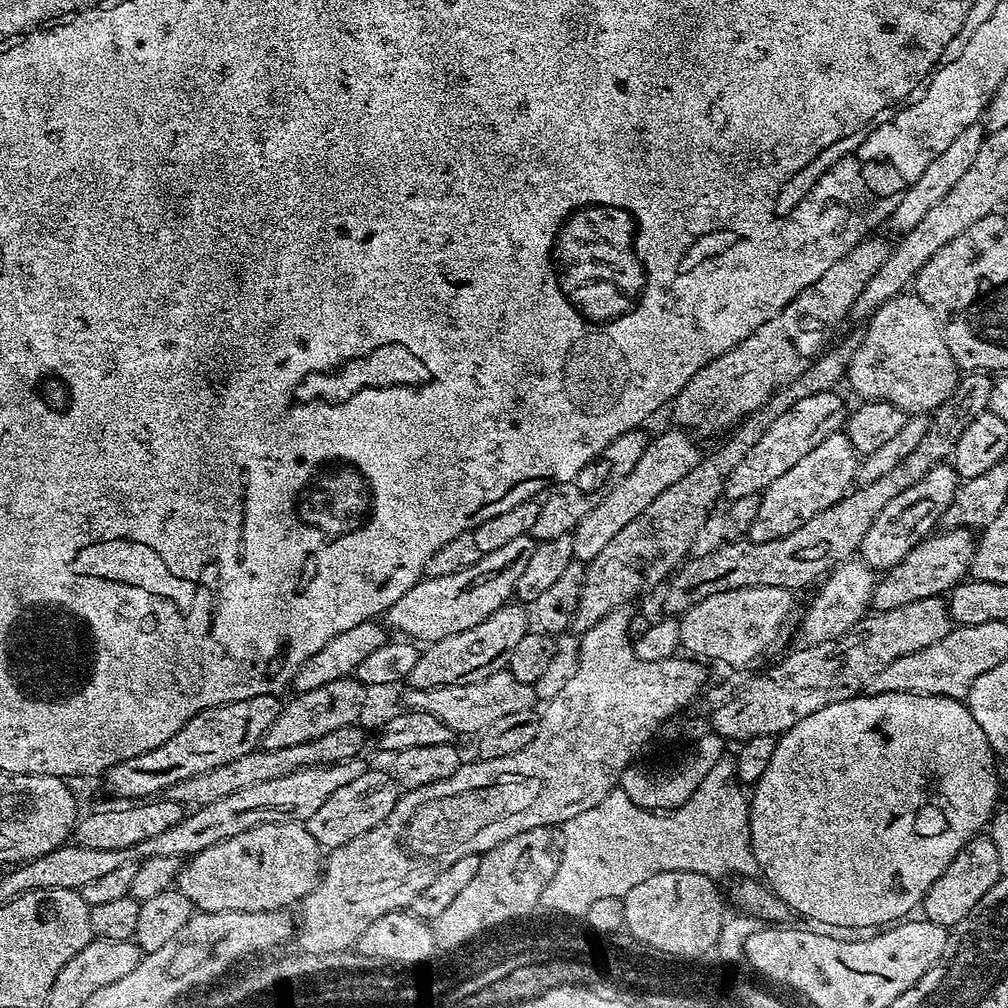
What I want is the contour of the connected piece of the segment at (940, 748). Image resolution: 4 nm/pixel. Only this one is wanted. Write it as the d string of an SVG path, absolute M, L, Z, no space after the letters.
M887 692L886 694L857 694L851 696L846 702L834 702L834 706L825 706L824 709L818 710L815 714L809 714L808 717L802 718L802 722L790 726L790 730L780 733L774 746L774 754L770 758L770 763L766 766L766 770L762 770L762 774L757 778L754 787L751 789L748 806L750 838L752 839L752 849L754 850L754 858L756 859L759 875L763 877L774 895L777 895L782 902L786 902L786 906L791 908L791 911L796 916L800 915L805 916L808 920L817 920L820 923L817 925L827 926L832 930L840 930L836 928L878 930L883 926L891 926L903 921L915 913L912 912L915 908L917 911L923 905L924 895L930 890L930 886L934 886L934 882L938 882L938 878L942 878L942 870L946 870L946 866L950 866L950 862L954 862L954 854L958 854L958 850L962 850L962 846L966 846L966 842L970 842L976 836L981 835L989 827L990 821L1001 803L1001 801L999 802L1000 776L996 773L996 768L998 769L998 757L993 752L986 734L982 734L982 726L978 726L977 720L974 719L974 714L970 714L970 710L964 700L955 700L945 696L923 696L922 694L910 694L909 692Z

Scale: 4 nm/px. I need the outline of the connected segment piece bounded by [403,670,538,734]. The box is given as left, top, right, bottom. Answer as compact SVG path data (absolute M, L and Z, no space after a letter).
M507 670L490 674L490 678L482 678L482 682L470 682L466 686L442 686L430 690L408 688L405 693L403 704L405 709L434 714L434 718L442 718L442 722L446 722L446 726L450 726L454 734L460 732L478 734L486 730L486 726L498 722L498 718L503 718L506 714L531 712L538 704L535 687L518 682L518 678L511 676Z

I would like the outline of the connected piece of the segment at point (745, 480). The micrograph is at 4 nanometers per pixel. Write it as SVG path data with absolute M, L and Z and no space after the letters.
M833 390L822 394L810 394L810 398L802 398L802 402L796 402L770 425L766 435L759 440L747 452L742 463L730 473L730 478L724 483L725 501L731 502L747 495L759 495L765 488L774 482L774 478L782 478L790 466L795 466L798 458L806 458L814 446L826 442L830 434L841 431L845 427L849 405L844 405L844 400L839 396L839 391Z

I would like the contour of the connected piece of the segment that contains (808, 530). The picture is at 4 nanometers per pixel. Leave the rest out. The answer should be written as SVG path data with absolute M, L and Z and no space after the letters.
M987 372L961 375L954 394L950 394L950 398L946 398L946 402L942 402L942 406L931 413L926 438L918 442L916 449L897 468L882 474L882 478L876 478L874 482L853 487L847 496L834 502L834 506L822 510L822 514L814 514L810 522L798 526L794 534L786 534L786 538L774 538L774 542L754 542L747 538L724 542L721 548L713 552L693 555L685 560L663 589L664 608L668 611L665 613L682 614L698 606L698 602L703 602L705 598L722 594L722 590L750 586L782 586L799 590L807 584L815 585L845 560L853 559L859 553L862 538L866 538L866 530L870 530L870 525L874 518L878 518L878 514L882 514L882 509L893 498L898 498L902 490L910 490L910 486L922 482L930 470L945 463L951 457L958 437L966 431L966 426L970 426L978 414L988 411L992 382L993 377Z

